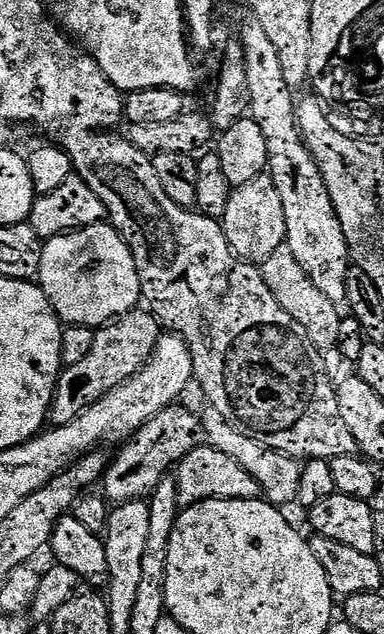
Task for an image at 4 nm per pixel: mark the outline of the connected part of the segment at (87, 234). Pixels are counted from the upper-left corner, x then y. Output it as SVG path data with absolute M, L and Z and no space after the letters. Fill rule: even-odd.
M102 223L86 225L84 229L76 229L74 233L62 233L59 237L50 238L42 246L42 250L37 284L49 299L60 322L68 326L71 324L102 327L117 317L124 317L138 306L135 304L140 304L139 276L133 263L131 247L126 240L123 242L119 238L117 230Z

